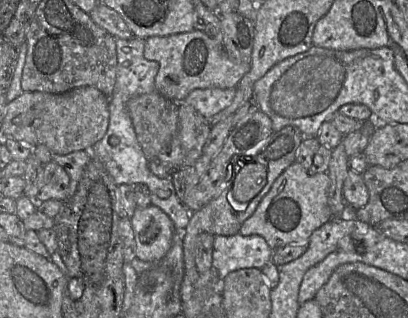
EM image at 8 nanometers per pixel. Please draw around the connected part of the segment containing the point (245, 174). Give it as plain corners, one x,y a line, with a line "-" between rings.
258,163
248,164
234,178
233,198
240,203
249,203
261,192
266,182
266,168

